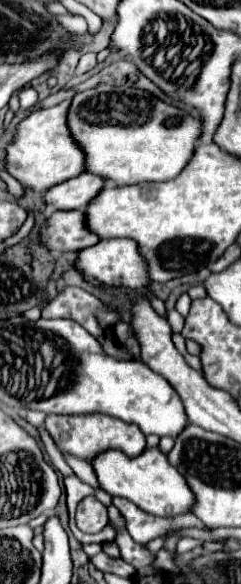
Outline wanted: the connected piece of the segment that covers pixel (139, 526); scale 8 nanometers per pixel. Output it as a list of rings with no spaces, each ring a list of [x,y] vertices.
[[[112,499],[114,505],[120,515],[126,519],[126,529],[130,533],[130,537],[138,543],[148,543],[156,537],[168,535],[172,531],[180,531],[180,529],[190,529],[190,527],[198,527],[198,529],[208,529],[196,515],[192,513],[182,513],[176,517],[154,517],[148,515],[146,511],[134,507],[134,503],[130,503],[127,499]]]

